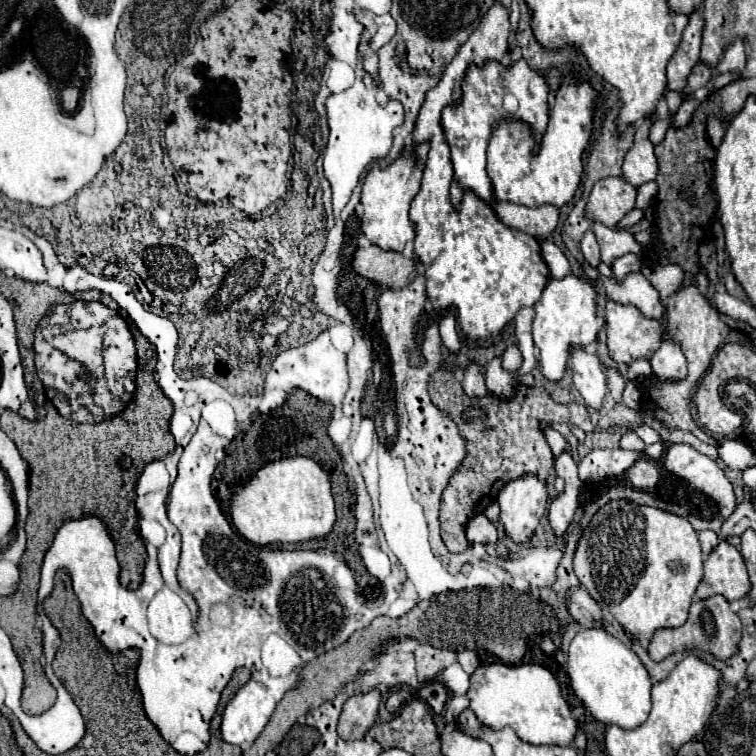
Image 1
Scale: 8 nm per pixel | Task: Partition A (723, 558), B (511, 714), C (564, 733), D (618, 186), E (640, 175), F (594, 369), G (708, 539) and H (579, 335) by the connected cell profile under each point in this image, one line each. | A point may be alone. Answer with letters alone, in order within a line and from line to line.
A
B C
D
E
F
G
H

